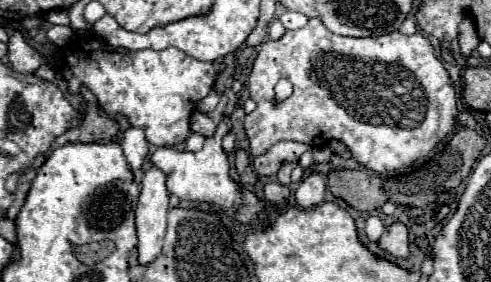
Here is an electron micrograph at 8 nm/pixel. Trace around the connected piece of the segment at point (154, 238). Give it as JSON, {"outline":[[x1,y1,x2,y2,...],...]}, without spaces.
{"outline":[[148,168,142,184,140,198,136,204,136,232,138,232,138,262,142,266,154,262,162,252,164,240,164,222,168,212,168,190,164,186,164,172,158,168]]}

